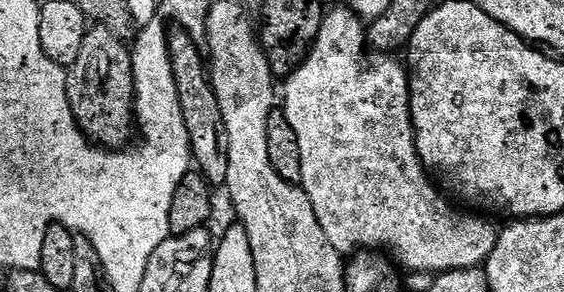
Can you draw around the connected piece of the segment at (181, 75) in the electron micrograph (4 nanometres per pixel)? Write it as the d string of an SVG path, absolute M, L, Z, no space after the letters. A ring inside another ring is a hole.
M181 28L171 29L166 39L170 63L176 76L176 88L179 89L180 107L184 114L185 127L188 128L193 165L211 187L225 187L228 176L228 128L224 128L224 112L220 112L220 100L216 100L203 47L189 32Z

